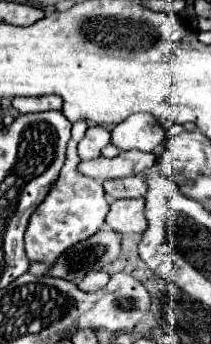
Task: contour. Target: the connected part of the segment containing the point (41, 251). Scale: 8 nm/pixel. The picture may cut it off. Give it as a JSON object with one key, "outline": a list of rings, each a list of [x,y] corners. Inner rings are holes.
{"outline":[[[76,122],[72,128],[72,138],[68,142],[68,152],[66,152],[66,164],[62,168],[62,174],[58,182],[54,184],[54,190],[46,196],[42,206],[32,214],[24,242],[26,242],[26,254],[30,262],[44,262],[52,266],[66,250],[70,250],[74,244],[94,236],[100,226],[104,224],[104,218],[108,214],[108,202],[104,188],[98,180],[92,180],[84,174],[78,172],[80,156],[76,154],[76,144],[84,136],[88,124],[86,122]]]}

